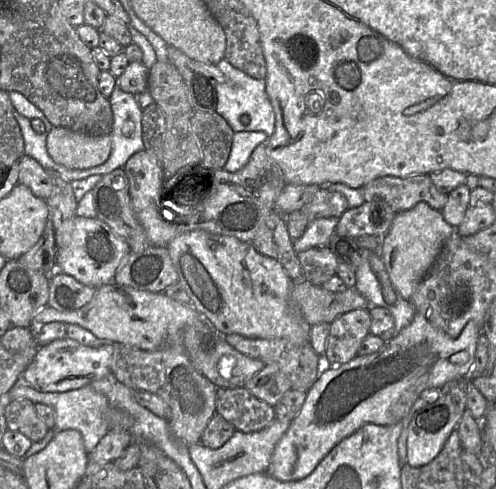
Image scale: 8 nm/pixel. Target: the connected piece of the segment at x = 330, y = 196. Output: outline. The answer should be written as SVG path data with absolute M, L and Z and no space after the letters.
M320 188L299 211L307 217L309 223L317 218L339 219L347 209L347 200L340 192Z

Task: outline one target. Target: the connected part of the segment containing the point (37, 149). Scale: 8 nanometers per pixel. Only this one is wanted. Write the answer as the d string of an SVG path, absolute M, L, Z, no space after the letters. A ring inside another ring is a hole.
M14 111L14 117L18 122L23 139L24 153L38 161L47 171L56 172L56 163L49 156L46 148L48 132L37 133L31 126L31 120Z

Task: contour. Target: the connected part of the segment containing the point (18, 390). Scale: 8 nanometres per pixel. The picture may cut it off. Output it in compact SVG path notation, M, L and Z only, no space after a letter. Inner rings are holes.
M19 382L5 396L5 401L29 399L34 404L42 403L53 408L55 413L54 435L62 430L74 429L80 432L86 452L91 453L99 441L109 430L107 398L96 391L91 384L66 392L41 392L33 387Z

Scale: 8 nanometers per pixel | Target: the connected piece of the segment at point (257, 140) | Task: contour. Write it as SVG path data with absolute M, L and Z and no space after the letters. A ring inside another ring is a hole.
M263 131L234 132L231 151L223 169L237 172L248 162L253 150L267 140L268 136Z

